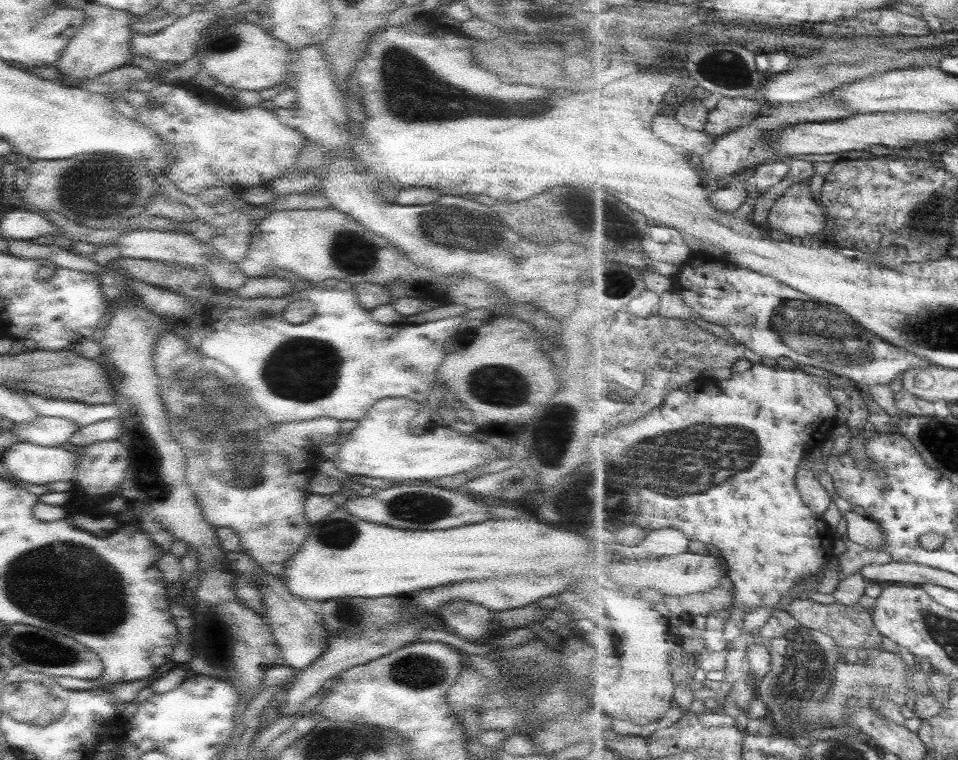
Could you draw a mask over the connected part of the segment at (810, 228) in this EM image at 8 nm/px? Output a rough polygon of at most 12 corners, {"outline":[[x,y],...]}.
{"outline":[[810,186],[789,187],[768,218],[796,241],[822,238],[831,220]]}

